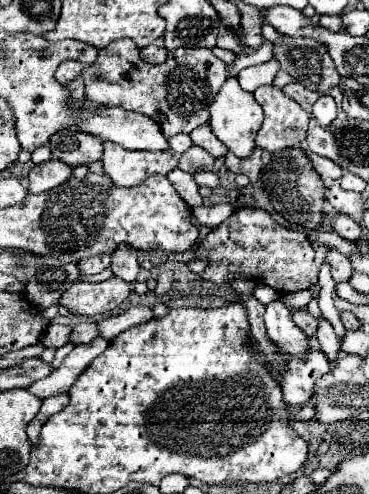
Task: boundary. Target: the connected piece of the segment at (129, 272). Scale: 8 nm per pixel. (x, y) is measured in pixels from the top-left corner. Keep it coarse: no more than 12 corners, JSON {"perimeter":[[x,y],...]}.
{"perimeter":[[125,245],[111,253],[111,271],[127,283],[141,269],[137,249]]}

